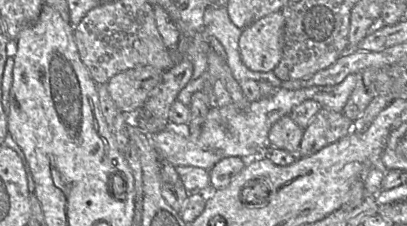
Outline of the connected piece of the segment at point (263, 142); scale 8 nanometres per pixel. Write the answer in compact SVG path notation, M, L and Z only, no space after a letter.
M356 74L348 75L341 83L333 86L312 86L298 90L275 88L274 92L259 100L248 103L245 108L230 104L210 108L201 133L196 140L189 139L187 125L168 125L164 130L150 135L152 145L162 160L172 164L188 193L208 192L210 190L209 170L227 157L240 157L251 161L265 157L270 146L268 133L271 126L282 116L305 100L314 100L320 108L341 113L357 80Z

